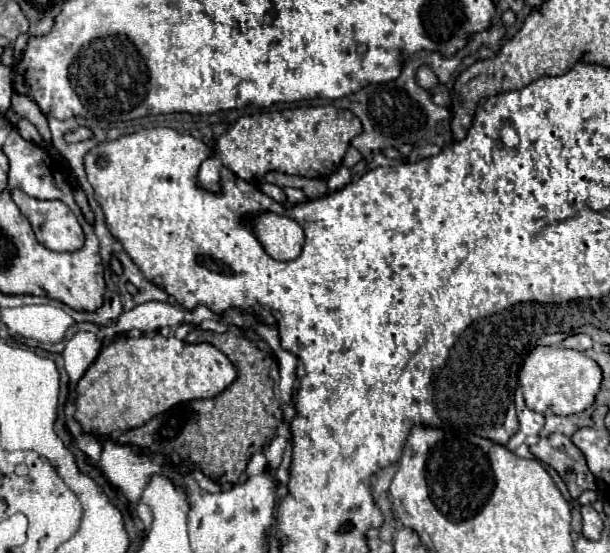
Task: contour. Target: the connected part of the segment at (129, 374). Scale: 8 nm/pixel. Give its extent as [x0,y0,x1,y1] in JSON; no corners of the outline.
[76,334,236,436]

